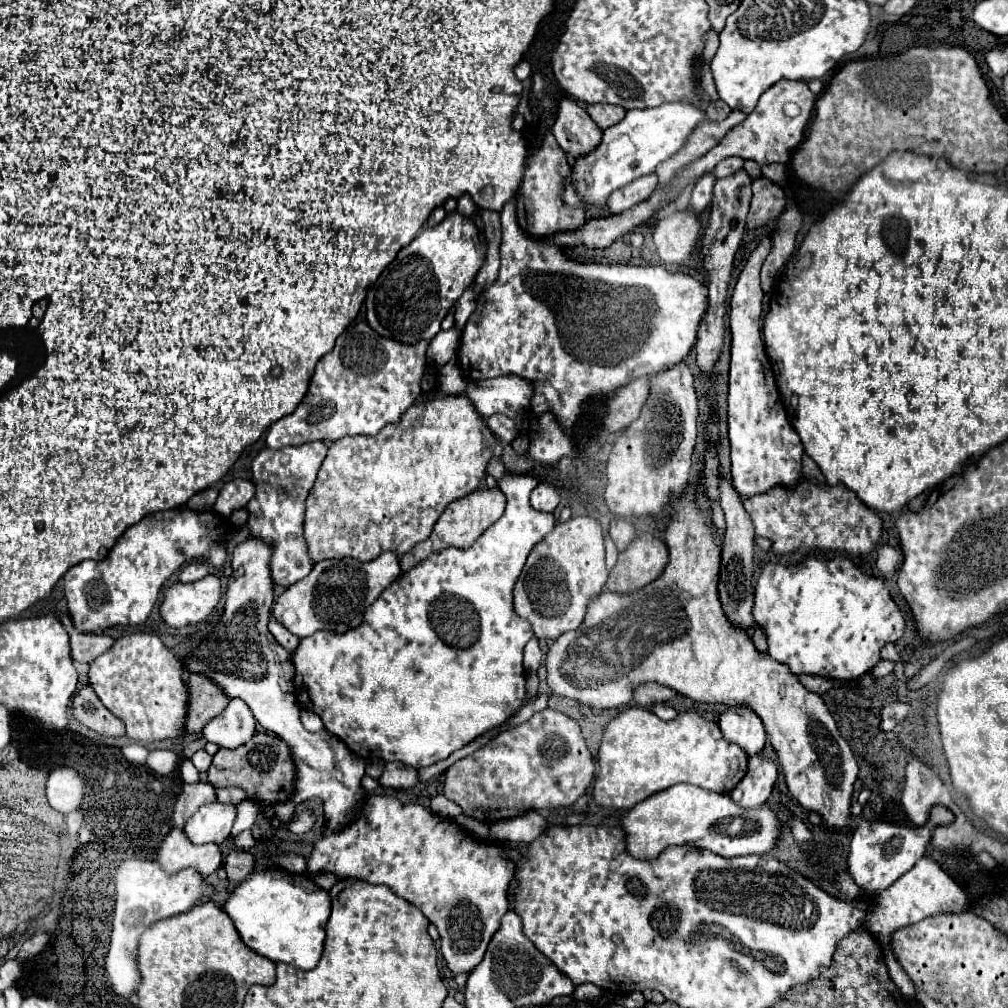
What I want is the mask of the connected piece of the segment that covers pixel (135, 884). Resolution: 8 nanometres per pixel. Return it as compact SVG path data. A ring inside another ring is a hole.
M132 857L124 859L114 873L114 893L108 899L108 937L110 949L106 951L106 975L110 975L110 993L120 993L120 1005L136 1005L138 969L136 969L136 943L142 931L154 921L168 919L190 911L202 897L212 897L214 887L194 871L184 869L168 875L156 861Z

